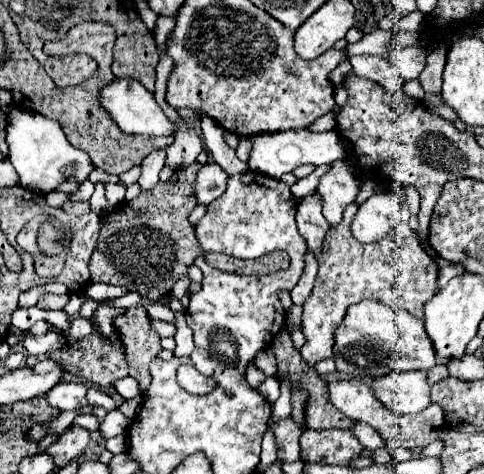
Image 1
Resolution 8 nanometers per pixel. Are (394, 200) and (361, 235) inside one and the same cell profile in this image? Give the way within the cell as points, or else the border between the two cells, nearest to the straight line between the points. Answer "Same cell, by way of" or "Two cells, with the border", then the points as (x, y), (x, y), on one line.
Same cell, by way of (372, 212)

